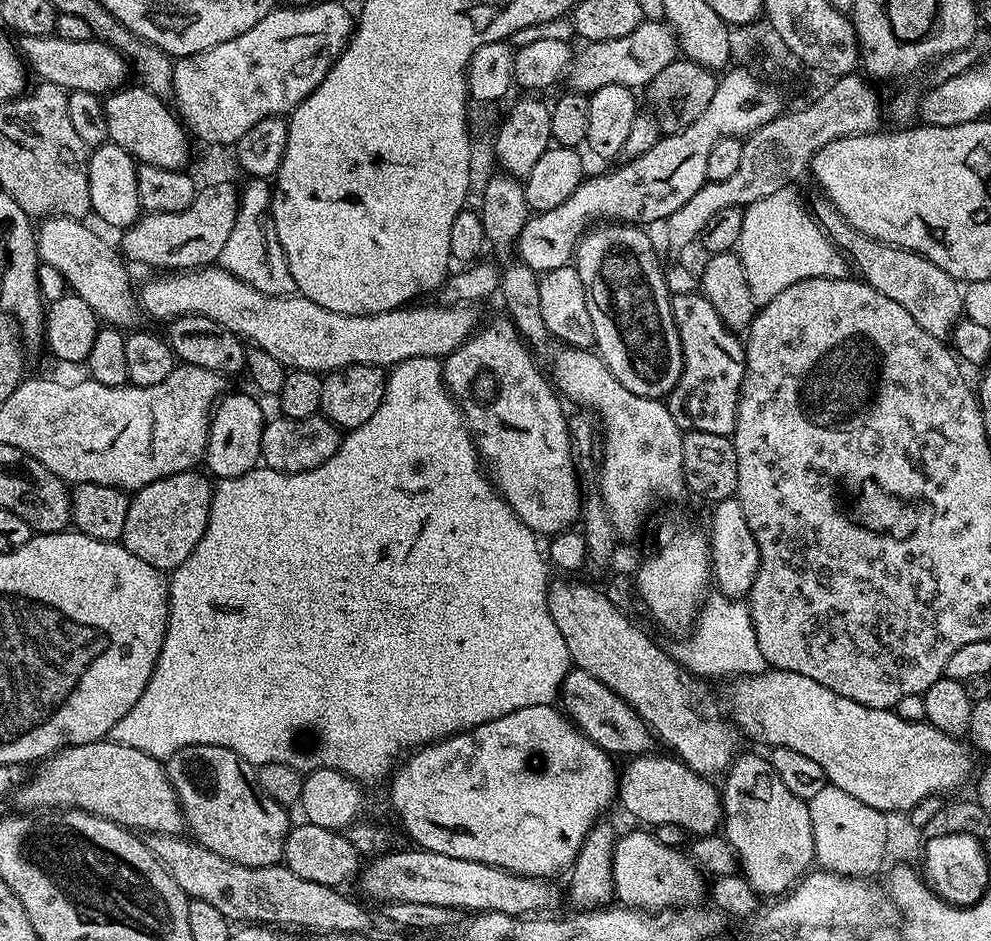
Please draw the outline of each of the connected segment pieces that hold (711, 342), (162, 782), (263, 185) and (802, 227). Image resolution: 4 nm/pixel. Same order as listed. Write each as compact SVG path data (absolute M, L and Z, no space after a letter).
M699 291L672 296L672 313L682 346L684 372L674 390L666 397L666 403L674 422L684 432L702 432L704 434L722 434L731 437L736 429L736 411L740 401L740 387L746 371L744 340L737 333L731 332L718 318L718 310Z
M111 738L71 744L69 748L61 748L52 753L43 762L35 765L36 773L29 775L24 783L16 789L14 801L17 809L28 814L36 814L41 810L63 810L77 808L107 820L113 820L123 828L130 828L140 834L170 834L179 836L185 831L184 815L176 797L174 786L168 777L168 769L157 757L142 754L142 750L134 750L134 746L122 746Z
M252 178L247 182L249 184L239 193L240 205L234 218L234 230L230 230L226 246L222 246L219 267L267 296L293 295L296 292L296 283L294 278L290 278L290 266L286 262L282 242L278 242L278 230L274 230L273 185L264 178Z
M789 186L778 190L778 194L769 194L767 198L758 198L758 202L744 208L742 218L742 234L738 245L738 255L742 262L742 270L746 270L746 282L750 286L750 294L758 306L769 304L786 286L794 286L806 278L830 278L846 280L850 276L850 261L829 236L824 233L816 217L812 215L809 205L800 201L795 187Z

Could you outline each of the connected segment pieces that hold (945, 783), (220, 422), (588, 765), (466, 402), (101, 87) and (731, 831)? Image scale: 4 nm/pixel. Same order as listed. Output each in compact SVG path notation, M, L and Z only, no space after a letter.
M765 670L758 675L741 677L736 682L731 715L737 729L747 739L749 736L760 744L783 746L806 754L806 758L822 766L829 785L852 794L880 812L911 813L912 808L928 795L937 795L942 790L952 792L973 779L973 749L963 739L946 734L924 720L907 720L896 710L867 708L858 702L850 702L850 698L826 690L822 682L806 678L806 674Z
M244 392L225 395L217 403L212 413L212 424L208 428L208 445L203 458L203 463L208 464L207 471L213 477L229 480L257 467L261 463L262 430L265 423L266 415L254 397Z
M552 704L526 706L522 710L514 710L514 714L494 718L476 728L468 729L467 732L457 732L455 736L447 736L444 740L437 740L434 744L425 744L424 747L415 749L391 773L392 808L396 811L401 826L408 831L408 836L412 839L411 843L426 852L446 854L450 858L462 858L470 862L482 862L486 866L501 868L519 876L556 878L563 868L563 872L571 869L577 854L579 854L579 848L586 841L591 827L601 819L602 814L606 813L604 811L611 806L612 800L614 804L617 799L618 768L612 765L612 760L613 757L594 742L590 742L590 738L586 738L586 734L582 734L559 707Z
M492 320L483 328L484 325L469 336L462 346L443 357L444 384L452 393L452 399L460 405L464 419L468 422L468 430L472 433L472 441L476 443L477 453L486 465L487 475L500 497L512 507L514 514L526 522L529 530L544 538L569 531L579 521L582 495L580 480L576 477L578 460L572 451L572 440L568 437L565 405L549 377L545 373L544 377L536 369L529 345L518 335L511 320Z
M53 34L51 36L21 36L18 40L18 51L27 67L45 84L53 84L68 92L86 90L90 94L103 97L109 92L125 87L127 76L130 76L130 65L123 54L114 50L109 44L103 44L95 38L86 41L70 41L67 38L60 38Z
M743 752L733 759L722 776L722 835L728 839L730 846L734 846L740 859L740 872L748 879L750 886L754 886L761 897L776 898L787 893L813 867L816 856L809 801L790 794L790 789L783 784L782 778L778 778L767 755Z

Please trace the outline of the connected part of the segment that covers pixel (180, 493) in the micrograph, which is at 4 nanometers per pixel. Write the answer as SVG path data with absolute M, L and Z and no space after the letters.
M193 470L170 474L158 482L150 482L150 486L136 489L130 499L130 510L126 510L126 530L122 537L123 546L130 550L130 554L161 570L174 569L190 558L206 530L212 505L214 484L201 472Z

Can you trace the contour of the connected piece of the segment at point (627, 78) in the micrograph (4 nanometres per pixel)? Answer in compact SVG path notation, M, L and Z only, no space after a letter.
M645 18L630 34L623 38L610 38L609 40L594 40L583 45L584 49L577 51L572 58L572 66L566 77L571 91L590 94L594 90L602 90L602 86L626 86L633 90L647 89L648 83L658 75L661 70L666 70L670 62L678 58L678 41L675 32L663 19Z

